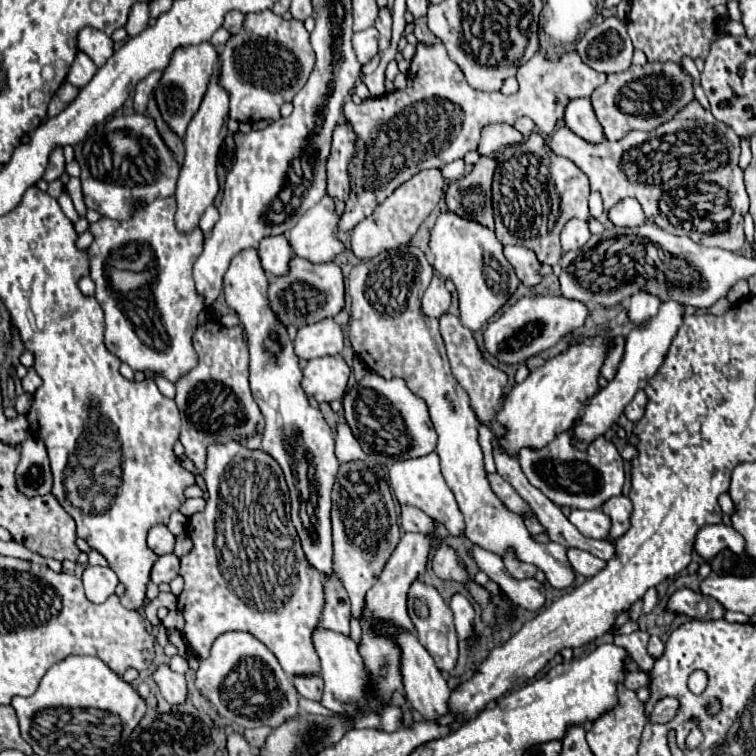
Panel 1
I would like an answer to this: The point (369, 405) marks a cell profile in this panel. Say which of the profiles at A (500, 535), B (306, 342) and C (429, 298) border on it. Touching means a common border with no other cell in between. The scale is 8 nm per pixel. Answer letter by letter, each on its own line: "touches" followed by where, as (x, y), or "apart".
A: touches (416, 395)
B: apart
C: apart

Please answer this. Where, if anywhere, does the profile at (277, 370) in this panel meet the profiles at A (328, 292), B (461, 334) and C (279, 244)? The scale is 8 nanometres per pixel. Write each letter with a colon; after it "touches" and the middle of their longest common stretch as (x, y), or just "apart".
A: touches (271, 305)
B: apart
C: touches (261, 265)

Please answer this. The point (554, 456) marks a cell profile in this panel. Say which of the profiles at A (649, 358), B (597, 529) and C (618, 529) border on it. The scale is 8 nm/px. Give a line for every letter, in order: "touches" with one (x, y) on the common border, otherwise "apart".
A: touches (586, 444)
B: touches (586, 509)
C: touches (609, 499)

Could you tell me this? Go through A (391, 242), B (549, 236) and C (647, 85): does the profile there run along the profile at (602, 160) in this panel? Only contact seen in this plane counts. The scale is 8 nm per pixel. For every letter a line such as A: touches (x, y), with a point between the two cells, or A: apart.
A: apart
B: touches (570, 161)
C: touches (652, 128)

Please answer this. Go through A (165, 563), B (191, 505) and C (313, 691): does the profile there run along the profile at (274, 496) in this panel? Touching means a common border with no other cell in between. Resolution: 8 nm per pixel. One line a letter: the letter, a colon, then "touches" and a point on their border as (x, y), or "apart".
A: touches (179, 566)
B: touches (199, 511)
C: touches (305, 675)

